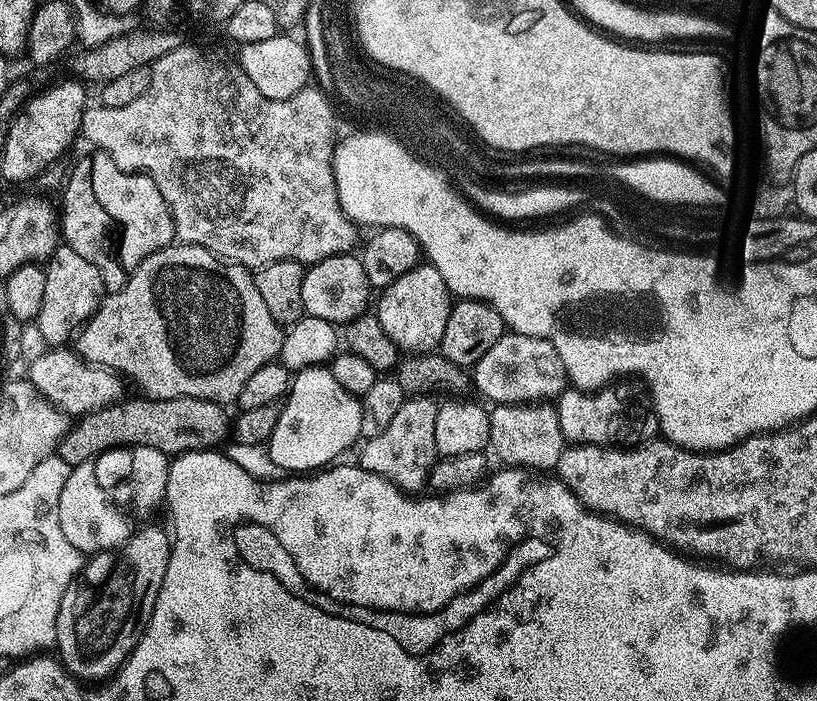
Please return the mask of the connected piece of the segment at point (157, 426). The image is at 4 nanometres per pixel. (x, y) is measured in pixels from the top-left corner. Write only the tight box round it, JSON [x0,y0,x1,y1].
[58,396,230,466]

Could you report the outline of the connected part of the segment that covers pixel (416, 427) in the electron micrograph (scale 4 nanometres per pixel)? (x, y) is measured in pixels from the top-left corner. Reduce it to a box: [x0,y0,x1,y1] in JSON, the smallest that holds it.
[359,396,438,494]

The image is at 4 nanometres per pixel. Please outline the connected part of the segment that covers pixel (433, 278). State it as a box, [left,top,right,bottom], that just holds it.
[374,264,450,354]

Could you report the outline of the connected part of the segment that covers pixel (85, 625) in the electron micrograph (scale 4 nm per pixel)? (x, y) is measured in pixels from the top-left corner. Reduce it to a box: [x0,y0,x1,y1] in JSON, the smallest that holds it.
[55,528,171,682]

